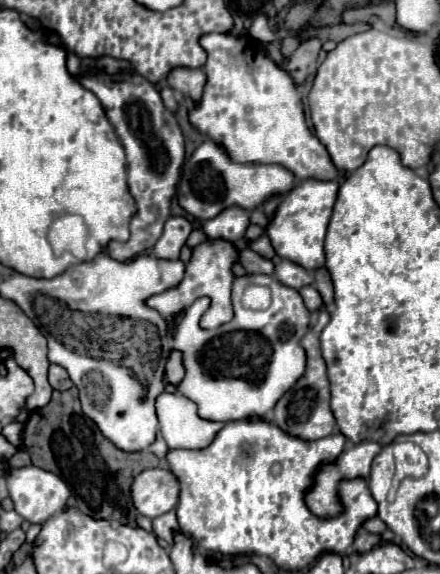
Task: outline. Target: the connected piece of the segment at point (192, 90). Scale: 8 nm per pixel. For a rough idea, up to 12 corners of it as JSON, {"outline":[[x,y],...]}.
{"outline":[[174,69],[166,83],[198,103],[206,85],[202,69]]}

